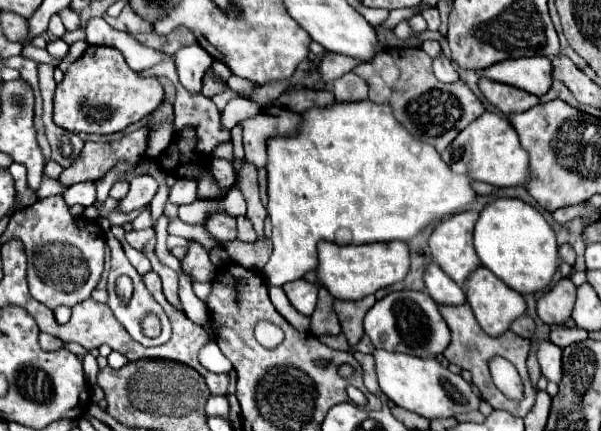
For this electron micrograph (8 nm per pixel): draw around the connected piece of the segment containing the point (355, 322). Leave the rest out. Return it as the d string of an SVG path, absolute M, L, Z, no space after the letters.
M368 295L368 297L360 299L360 301L342 301L342 299L334 301L334 311L336 311L338 319L340 319L342 333L346 335L346 339L348 339L348 343L352 347L360 343L360 339L364 335L364 327L362 327L364 315L374 303L376 303L374 295Z

